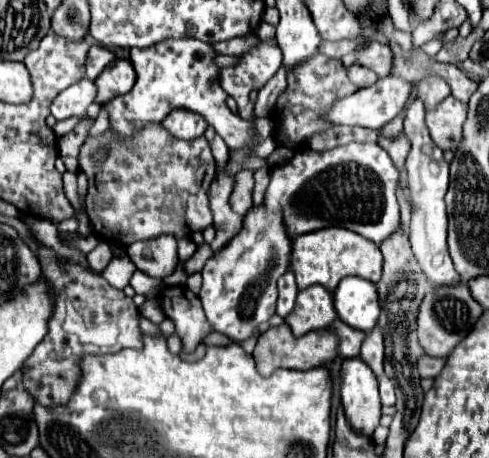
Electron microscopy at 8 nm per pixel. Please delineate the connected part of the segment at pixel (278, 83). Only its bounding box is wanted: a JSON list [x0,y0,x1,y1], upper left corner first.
[255,70,287,118]

